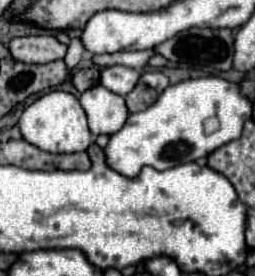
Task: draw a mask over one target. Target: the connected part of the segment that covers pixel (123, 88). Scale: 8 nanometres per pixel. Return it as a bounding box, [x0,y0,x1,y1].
[100,66,142,96]

